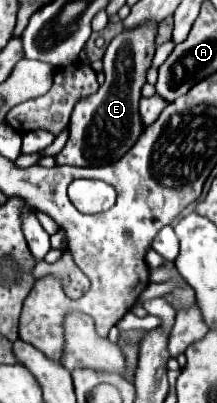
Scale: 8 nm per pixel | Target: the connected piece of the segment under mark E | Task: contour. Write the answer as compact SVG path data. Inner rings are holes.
M139 27L135 31L121 31L107 47L103 57L105 83L91 97L81 99L71 115L71 135L67 145L55 155L59 165L73 167L101 167L119 161L143 133L143 121L139 119L139 99L145 75L155 55L157 27ZM91 121L91 139L89 139Z

